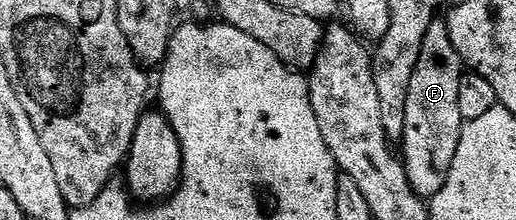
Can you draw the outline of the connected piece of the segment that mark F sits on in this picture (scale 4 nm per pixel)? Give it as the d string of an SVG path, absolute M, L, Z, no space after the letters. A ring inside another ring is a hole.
M436 19L424 35L419 59L409 83L405 103L405 125L401 152L409 186L422 200L429 201L443 189L459 146L462 126L457 96L464 66L452 45L451 35L443 20Z

